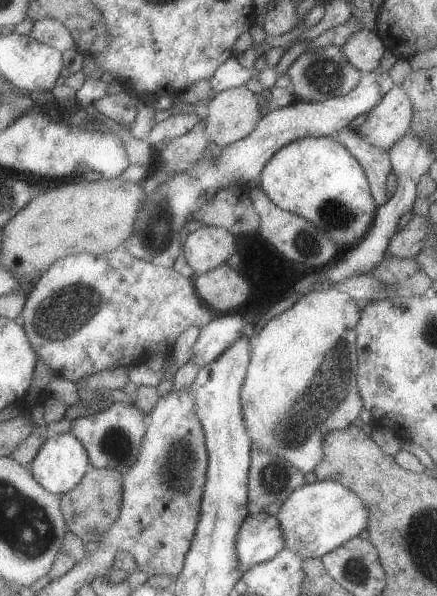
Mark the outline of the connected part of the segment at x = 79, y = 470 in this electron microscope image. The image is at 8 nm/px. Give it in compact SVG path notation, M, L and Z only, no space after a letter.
M73 431L51 436L32 462L31 472L49 492L63 496L79 486L87 471L93 467L89 451Z

